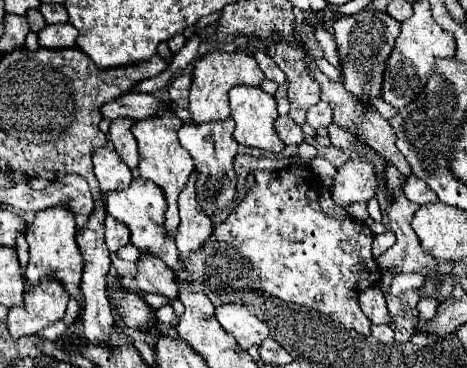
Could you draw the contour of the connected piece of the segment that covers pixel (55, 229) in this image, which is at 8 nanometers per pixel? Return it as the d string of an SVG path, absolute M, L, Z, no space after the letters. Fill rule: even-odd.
M48 206L46 210L36 212L34 222L26 230L28 252L30 252L30 262L26 266L26 278L32 286L38 286L40 276L52 274L64 282L70 296L80 300L80 278L82 278L84 258L82 258L78 244L76 244L76 225L78 231L82 230L91 213L88 216L76 214L76 212L68 210L66 206Z

